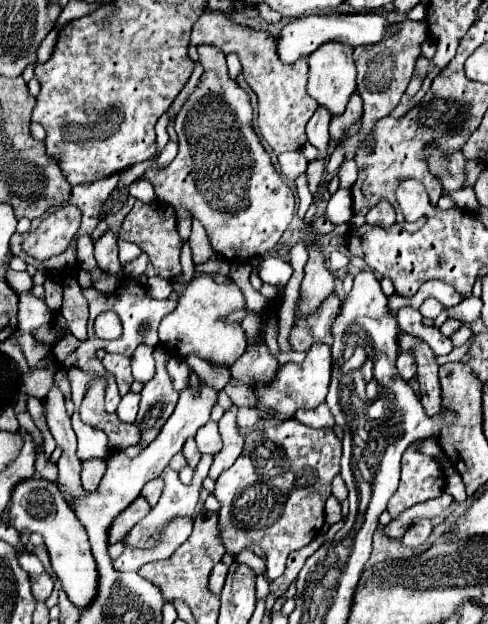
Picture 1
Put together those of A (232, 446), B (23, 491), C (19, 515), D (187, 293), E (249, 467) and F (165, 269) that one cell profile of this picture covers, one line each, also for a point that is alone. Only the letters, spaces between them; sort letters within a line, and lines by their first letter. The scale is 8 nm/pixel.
A
B C
D
E
F

